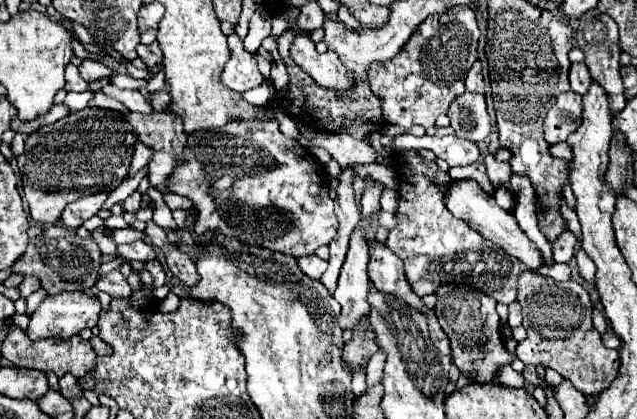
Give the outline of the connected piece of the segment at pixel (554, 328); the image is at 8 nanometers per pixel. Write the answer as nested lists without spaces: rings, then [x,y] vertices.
[[[526,270],[518,278],[516,300],[522,306],[522,326],[528,332],[526,340],[522,340],[516,348],[516,354],[524,364],[542,364],[558,370],[586,396],[600,394],[610,386],[610,382],[620,376],[618,352],[608,350],[592,326],[592,304],[582,284],[574,280],[554,282],[552,278]]]

